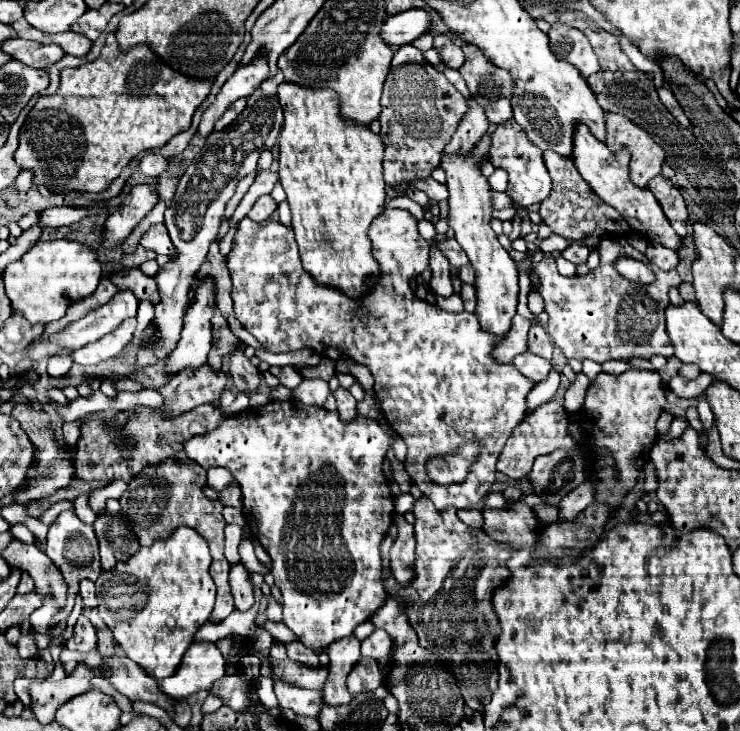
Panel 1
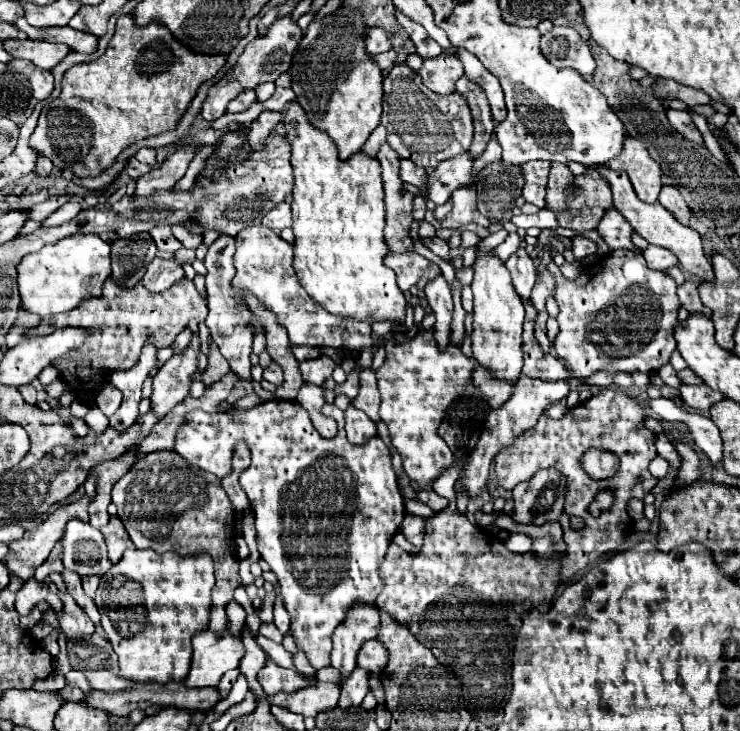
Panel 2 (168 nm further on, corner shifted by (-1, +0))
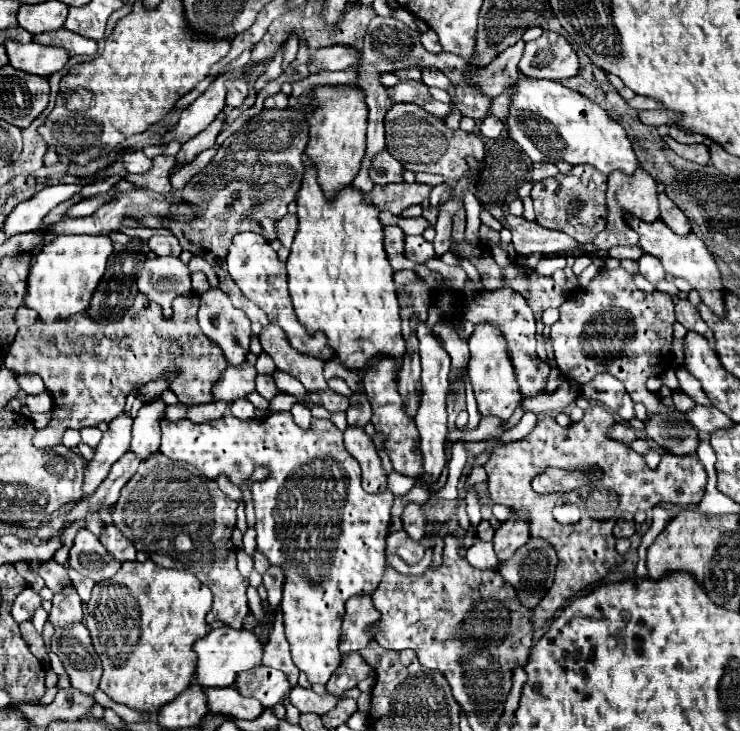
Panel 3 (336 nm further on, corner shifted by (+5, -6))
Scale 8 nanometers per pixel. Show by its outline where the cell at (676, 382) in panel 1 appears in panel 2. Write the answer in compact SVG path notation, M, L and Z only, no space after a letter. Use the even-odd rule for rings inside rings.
M700 384L700 386L680 386L680 398L682 402L688 406L688 408L694 408L694 410L700 410L700 412L706 412L710 410L716 402L720 402L724 396L720 392L714 392L712 388L706 388L706 384Z

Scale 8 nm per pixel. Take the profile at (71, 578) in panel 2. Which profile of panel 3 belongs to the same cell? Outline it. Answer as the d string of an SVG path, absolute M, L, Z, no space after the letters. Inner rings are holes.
M54 560L44 562L44 564L40 566L38 574L44 578L46 586L48 586L48 588L50 588L54 594L58 594L60 590L64 590L64 588L66 588L64 584L70 584L68 570L66 570L62 564L56 564Z

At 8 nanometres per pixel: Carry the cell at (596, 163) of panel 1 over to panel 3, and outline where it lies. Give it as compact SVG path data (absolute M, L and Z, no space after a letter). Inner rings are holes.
M628 218L628 224L632 226L632 230L638 232L640 236L640 248L656 258L660 258L660 262L664 264L664 270L676 278L684 278L690 282L690 286L700 294L702 302L706 306L712 308L712 312L716 316L724 314L724 286L720 280L720 272L716 268L714 256L710 254L710 250L706 248L706 244L696 236L696 234L674 234L662 220L658 222L640 222L638 218Z

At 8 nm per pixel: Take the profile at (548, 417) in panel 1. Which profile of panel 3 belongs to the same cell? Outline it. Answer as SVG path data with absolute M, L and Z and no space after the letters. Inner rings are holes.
M594 406L584 412L582 420L570 424L566 430L552 418L552 416L540 416L538 426L522 440L500 444L492 450L488 460L488 492L492 502L504 504L508 508L520 510L530 518L530 536L540 536L552 542L552 546L558 552L558 566L552 588L546 592L546 596L536 606L536 612L532 616L534 630L542 628L548 620L556 616L556 610L562 608L566 600L578 596L576 592L586 590L590 584L600 582L614 564L622 562L622 556L614 550L614 518L596 520L596 518L580 518L576 524L560 524L552 518L552 508L556 504L574 502L580 508L586 506L586 500L592 490L612 492L616 494L618 512L638 512L638 510L650 510L660 502L672 502L672 504L696 504L704 496L706 486L706 470L696 458L692 456L675 456L665 454L661 458L661 465L652 470L644 462L644 456L630 450L628 444L620 440L608 438L608 430L616 424L614 416ZM582 466L600 466L604 472L604 478L600 482L594 482L592 486L574 490L574 492L554 492L554 494L536 494L530 486L532 478L544 472L546 468L582 468Z

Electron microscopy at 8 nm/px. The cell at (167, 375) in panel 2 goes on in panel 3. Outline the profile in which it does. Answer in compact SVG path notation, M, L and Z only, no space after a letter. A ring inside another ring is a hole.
M156 396L138 410L132 428L132 444L130 450L140 458L146 460L148 456L156 454L160 448L160 420L166 410L166 402L162 396Z

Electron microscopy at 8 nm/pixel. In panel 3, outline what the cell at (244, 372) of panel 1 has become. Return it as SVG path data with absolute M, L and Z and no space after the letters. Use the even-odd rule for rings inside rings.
M210 288L208 292L200 294L198 322L200 322L200 328L206 334L206 338L216 342L222 348L228 366L240 366L240 364L246 362L248 344L250 344L250 320L248 320L248 316L242 310L232 306L230 298L222 290Z

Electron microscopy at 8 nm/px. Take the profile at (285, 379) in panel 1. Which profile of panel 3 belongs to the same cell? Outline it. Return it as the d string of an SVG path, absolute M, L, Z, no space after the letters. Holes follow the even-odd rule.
M258 374L256 376L256 392L260 396L264 396L266 400L270 400L270 398L274 398L278 394L276 384L274 384L274 380L272 380L270 374Z

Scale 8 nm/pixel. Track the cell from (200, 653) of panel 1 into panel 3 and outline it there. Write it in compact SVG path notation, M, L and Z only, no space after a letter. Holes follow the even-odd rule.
M212 630L204 638L194 642L196 652L196 682L204 688L208 686L230 686L236 680L236 674L250 670L262 662L262 644L254 636L254 632L248 630Z

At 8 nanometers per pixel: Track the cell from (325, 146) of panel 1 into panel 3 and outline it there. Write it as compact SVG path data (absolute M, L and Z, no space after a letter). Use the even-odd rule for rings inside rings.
M308 162L296 194L296 208L298 230L286 268L298 320L310 334L322 330L350 370L360 370L376 354L400 360L406 342L400 330L400 304L392 282L394 270L384 254L384 234L376 206L366 202L364 192L354 186L344 186L328 200L316 180L316 166Z

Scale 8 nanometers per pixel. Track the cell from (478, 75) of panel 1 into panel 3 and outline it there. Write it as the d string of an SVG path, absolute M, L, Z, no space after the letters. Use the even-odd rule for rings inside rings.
M488 114L482 124L480 124L480 132L486 136L486 138L496 138L500 132L504 130L504 122L500 118L496 118L494 114Z

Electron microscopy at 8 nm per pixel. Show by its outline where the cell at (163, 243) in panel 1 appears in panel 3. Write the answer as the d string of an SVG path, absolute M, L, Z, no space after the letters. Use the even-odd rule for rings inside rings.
M172 234L170 236L152 236L148 240L148 246L156 256L180 256L180 252L182 252L178 240Z

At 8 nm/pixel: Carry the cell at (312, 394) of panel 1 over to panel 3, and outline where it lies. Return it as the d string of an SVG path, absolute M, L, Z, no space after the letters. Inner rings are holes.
M296 402L296 406L292 406L292 416L294 416L294 420L296 420L296 424L300 426L300 428L310 428L312 424L312 414L310 414L310 408L308 406L304 406L304 404L300 404L300 402Z

